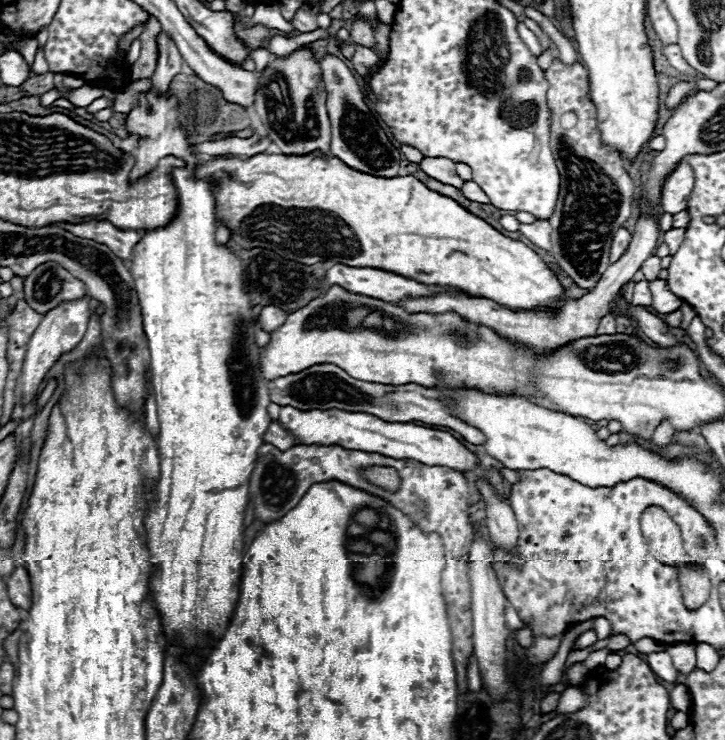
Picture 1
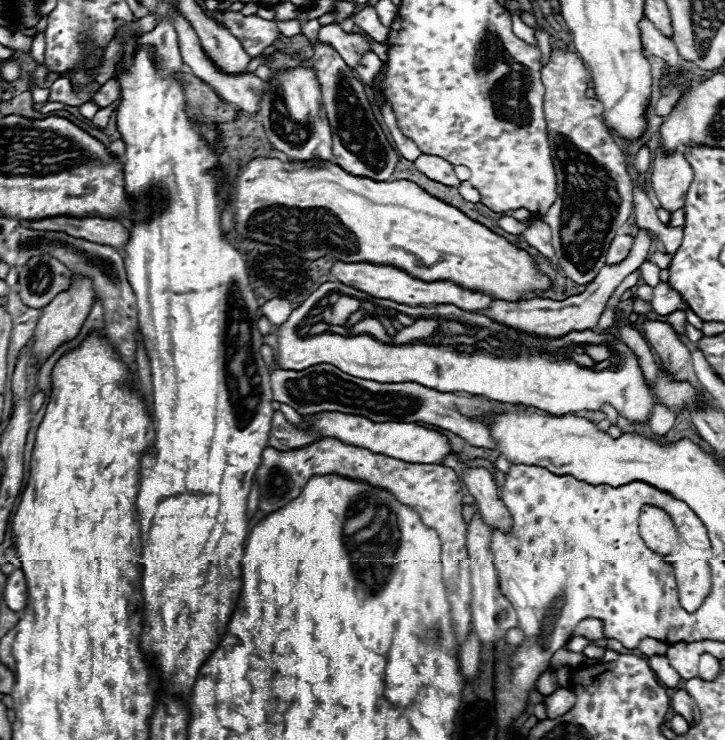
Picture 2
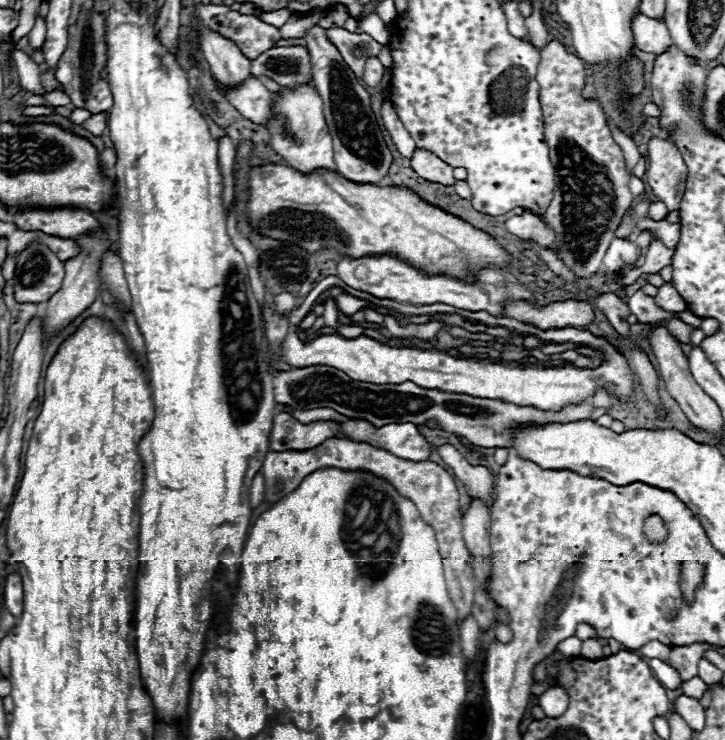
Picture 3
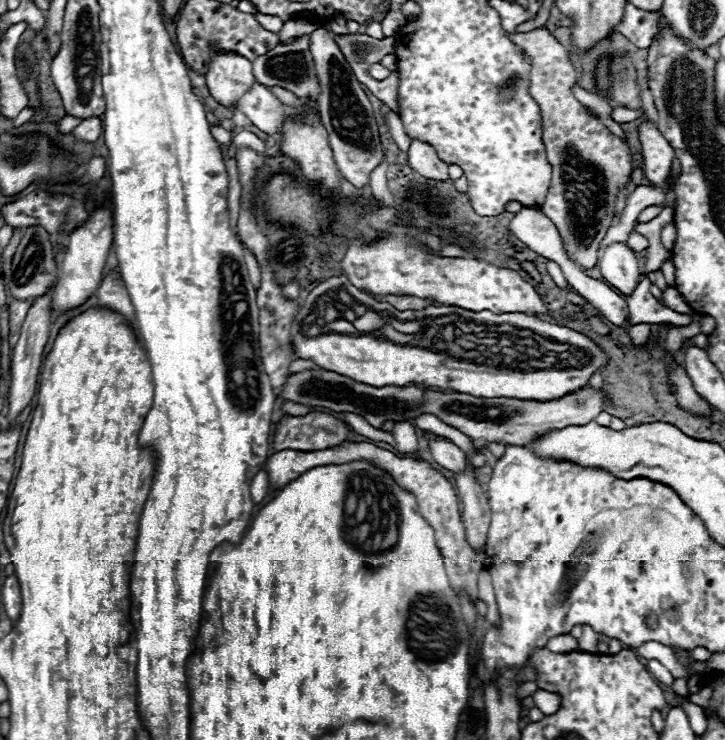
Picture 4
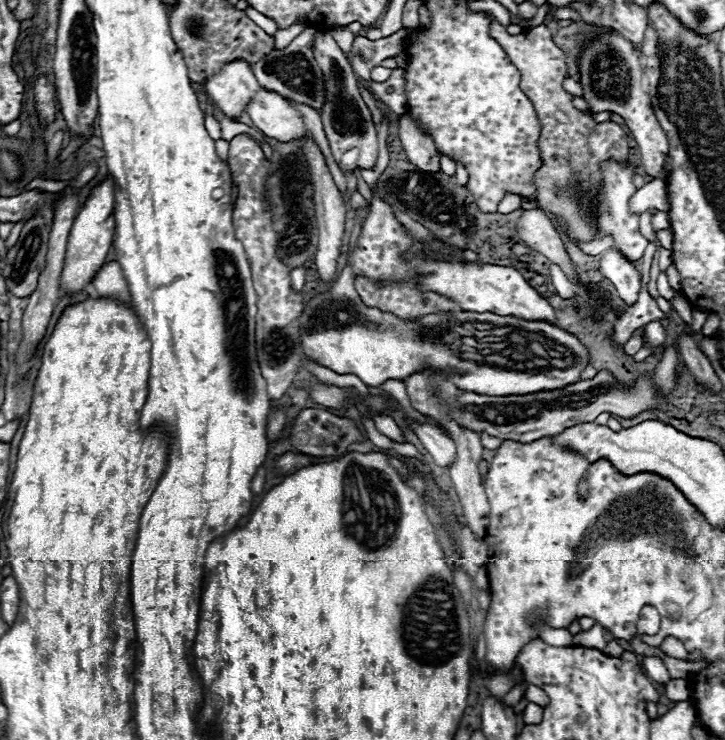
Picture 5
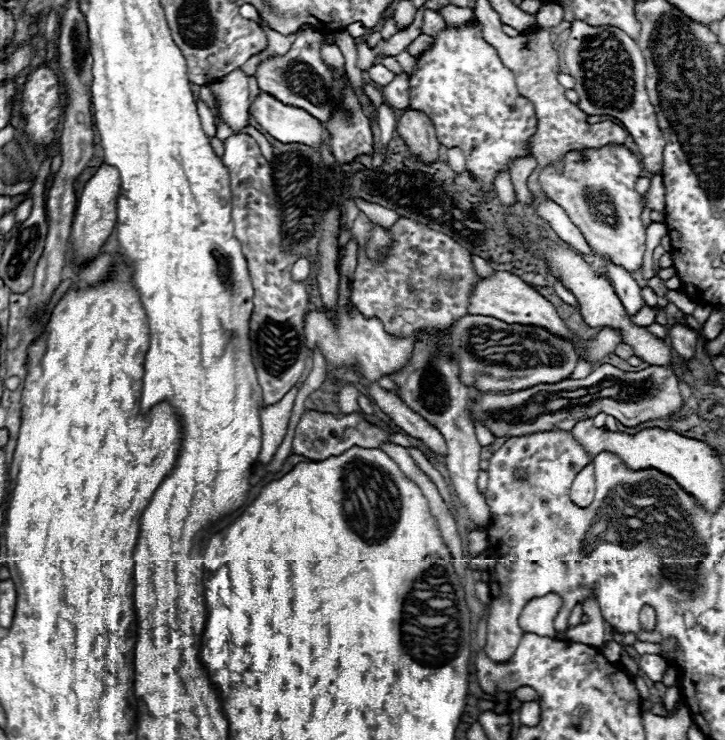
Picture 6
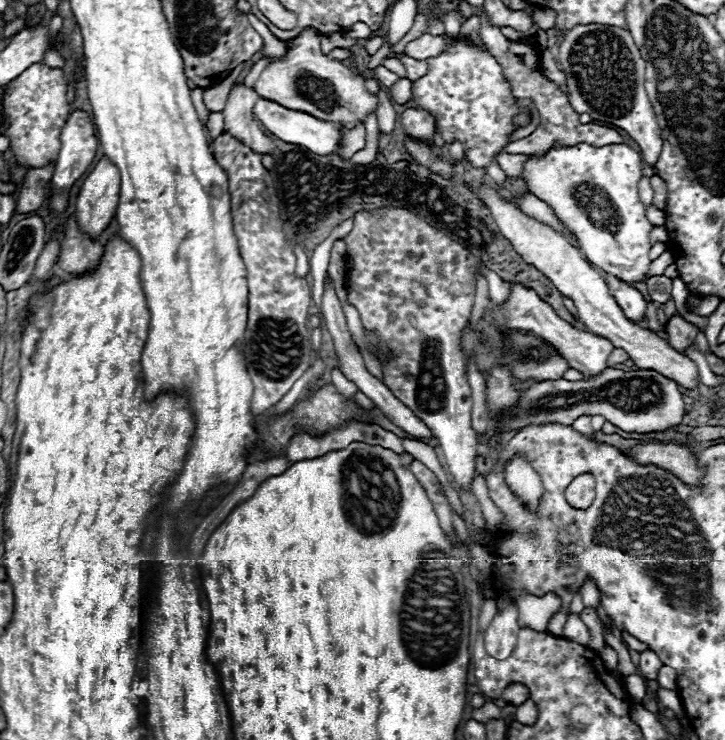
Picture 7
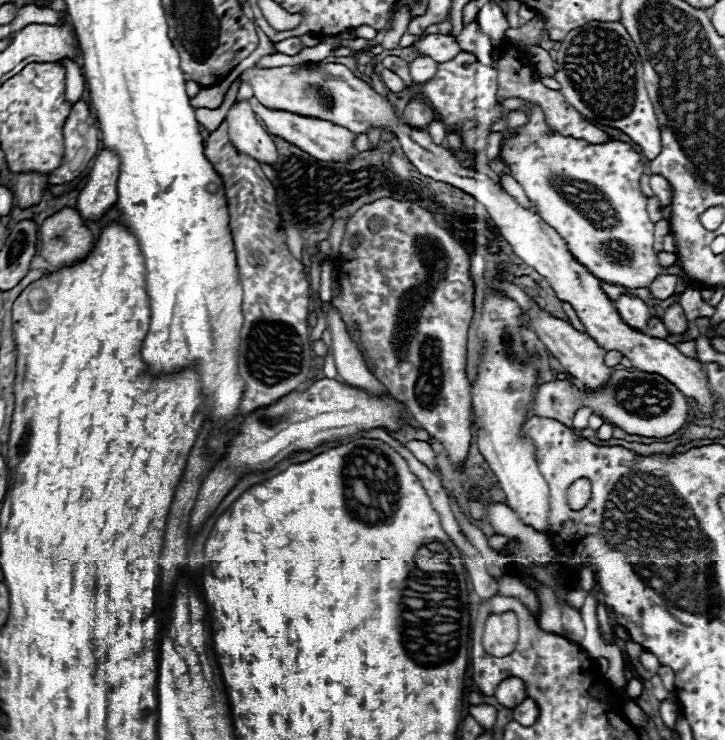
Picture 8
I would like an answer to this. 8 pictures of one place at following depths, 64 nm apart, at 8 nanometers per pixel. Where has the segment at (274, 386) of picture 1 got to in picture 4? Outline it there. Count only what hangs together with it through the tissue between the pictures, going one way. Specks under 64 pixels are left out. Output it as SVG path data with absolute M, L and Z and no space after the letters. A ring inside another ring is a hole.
M324 368L290 374L284 380L284 384L278 388L278 396L302 406L322 406L334 412L352 412L368 420L368 424L374 428L382 428L386 420L414 422L422 414L434 414L444 424L460 430L462 434L470 436L474 442L482 446L486 446L488 442L498 442L504 446L506 444L524 446L548 430L564 428L570 424L588 424L602 412L602 406L604 406L604 396L600 392L594 392L592 388L584 388L580 392L574 392L572 396L564 396L560 400L540 404L532 400L474 398L470 394L460 394L460 392L452 392L452 394L442 394L434 390L424 392L422 388L414 388L414 386L374 388Z

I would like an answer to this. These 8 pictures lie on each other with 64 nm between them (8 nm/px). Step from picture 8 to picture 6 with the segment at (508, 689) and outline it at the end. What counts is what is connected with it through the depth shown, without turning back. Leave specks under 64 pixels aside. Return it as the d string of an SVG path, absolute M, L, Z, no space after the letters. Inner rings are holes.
M522 686L518 688L516 692L512 692L512 694L514 694L514 696L516 696L520 702L540 701L540 697L538 696L537 692L529 686Z

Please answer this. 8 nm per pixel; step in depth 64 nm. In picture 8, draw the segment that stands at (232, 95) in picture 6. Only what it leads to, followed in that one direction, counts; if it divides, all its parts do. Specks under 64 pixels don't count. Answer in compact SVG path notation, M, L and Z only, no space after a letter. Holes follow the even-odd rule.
M248 100L234 102L226 114L228 134L232 136L232 144L240 148L240 152L248 152L248 156L260 162L276 162L276 144L272 136L262 128L256 120L256 114L250 108Z

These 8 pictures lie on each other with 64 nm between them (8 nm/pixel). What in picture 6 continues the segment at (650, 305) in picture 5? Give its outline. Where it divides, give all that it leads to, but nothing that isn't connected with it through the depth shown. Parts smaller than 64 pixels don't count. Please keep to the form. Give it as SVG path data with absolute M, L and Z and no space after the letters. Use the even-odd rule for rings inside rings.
M644 302L644 306L634 314L634 316L628 316L630 318L630 322L634 322L634 324L640 324L640 326L650 326L654 320L656 320L656 308L650 308L646 302ZM604 328L598 336L596 336L596 342L588 348L588 358L590 360L600 360L604 358L606 354L614 352L616 346L622 342L622 334L614 328Z

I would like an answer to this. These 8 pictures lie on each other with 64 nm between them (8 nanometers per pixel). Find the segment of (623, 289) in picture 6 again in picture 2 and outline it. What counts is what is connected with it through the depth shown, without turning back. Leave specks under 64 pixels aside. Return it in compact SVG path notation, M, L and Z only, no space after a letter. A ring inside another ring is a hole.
M616 234L616 238L610 244L608 250L608 264L618 264L620 260L624 260L624 256L628 256L630 248L632 248L632 236L628 234Z

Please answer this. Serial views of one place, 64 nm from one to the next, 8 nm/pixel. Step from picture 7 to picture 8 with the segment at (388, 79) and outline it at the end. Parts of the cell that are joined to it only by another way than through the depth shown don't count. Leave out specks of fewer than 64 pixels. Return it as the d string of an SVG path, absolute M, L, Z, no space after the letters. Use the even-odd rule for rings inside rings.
M380 68L380 80L386 84L386 88L388 90L392 90L392 92L400 92L402 90L402 80L394 74L394 72L390 72L390 70L386 70L386 68Z

